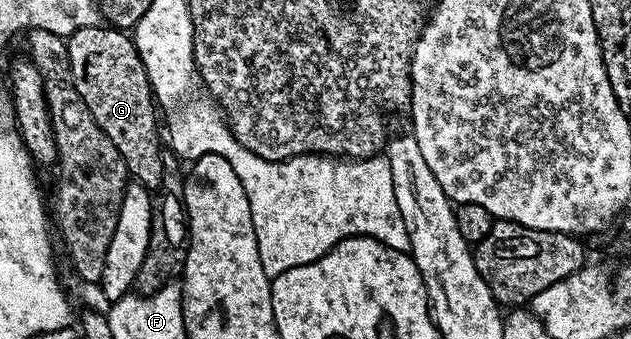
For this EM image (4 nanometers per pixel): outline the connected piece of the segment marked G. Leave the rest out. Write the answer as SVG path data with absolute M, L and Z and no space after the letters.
M112 25L84 27L68 36L67 42L73 87L87 109L91 109L91 117L95 117L99 129L119 149L119 157L123 157L132 182L143 185L150 193L156 192L165 181L161 160L163 139L157 136L159 111L136 43L124 30Z

